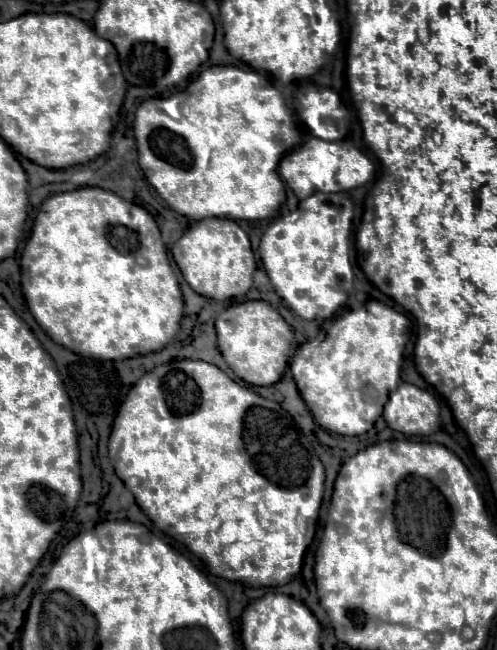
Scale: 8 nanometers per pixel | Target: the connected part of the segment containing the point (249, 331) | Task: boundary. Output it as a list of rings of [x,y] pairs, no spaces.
[[[244,301],[228,307],[216,319],[216,333],[218,333],[218,347],[228,367],[242,381],[264,387],[274,385],[282,377],[288,365],[294,331],[270,303]]]

